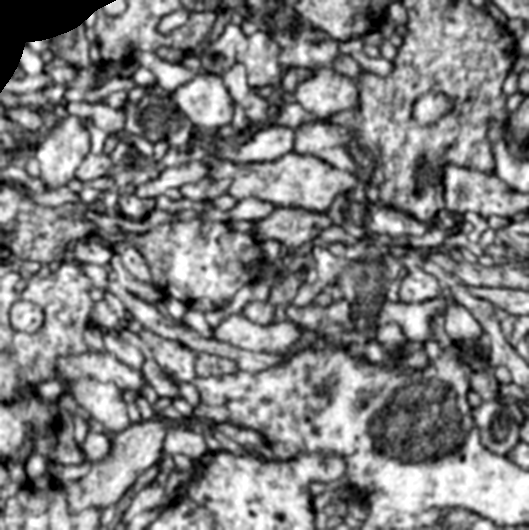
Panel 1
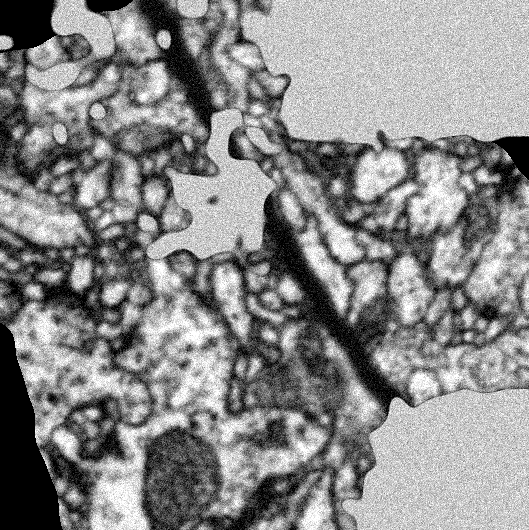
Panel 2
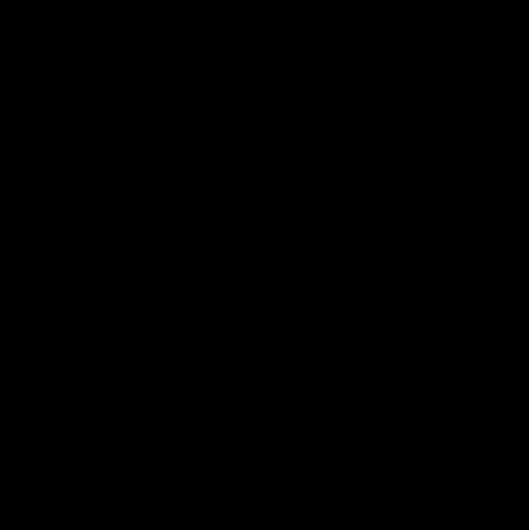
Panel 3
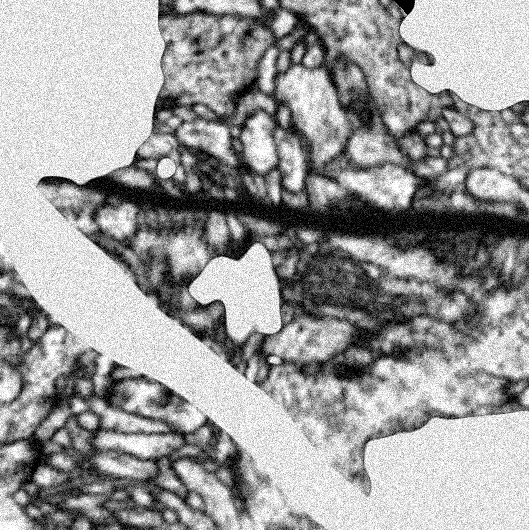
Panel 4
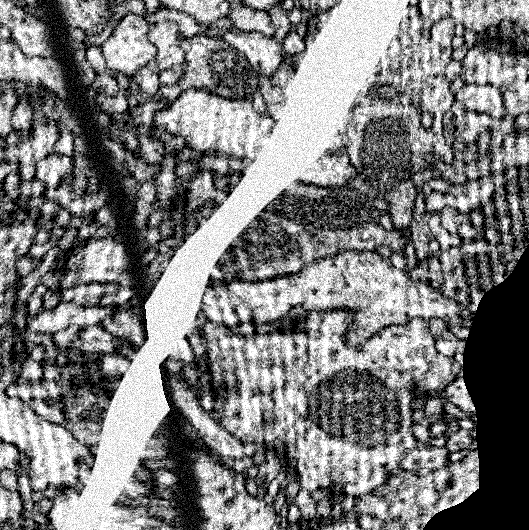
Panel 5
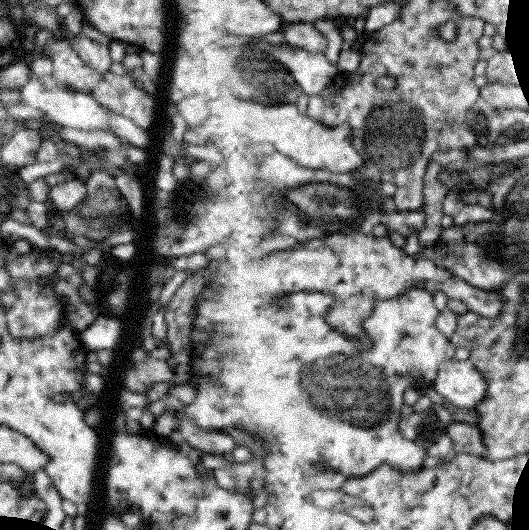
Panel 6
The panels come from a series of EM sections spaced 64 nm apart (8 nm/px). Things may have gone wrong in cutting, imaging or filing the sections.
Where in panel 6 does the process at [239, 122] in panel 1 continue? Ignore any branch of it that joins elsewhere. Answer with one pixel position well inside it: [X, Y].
[192, 109]

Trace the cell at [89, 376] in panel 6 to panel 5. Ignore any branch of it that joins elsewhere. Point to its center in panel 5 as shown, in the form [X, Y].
[31, 371]

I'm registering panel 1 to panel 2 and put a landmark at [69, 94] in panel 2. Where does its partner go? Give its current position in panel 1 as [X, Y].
[13, 401]

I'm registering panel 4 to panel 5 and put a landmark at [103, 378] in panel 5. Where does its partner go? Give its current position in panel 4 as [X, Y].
[141, 507]

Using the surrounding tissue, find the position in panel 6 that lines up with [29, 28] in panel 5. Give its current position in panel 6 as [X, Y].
[67, 64]

